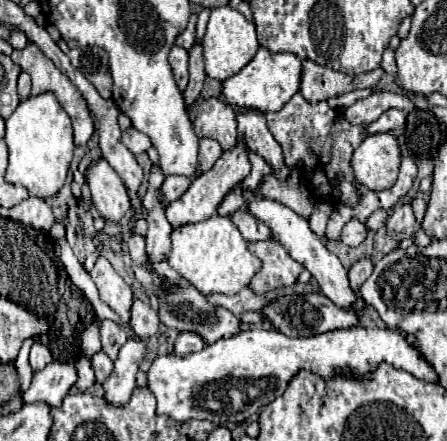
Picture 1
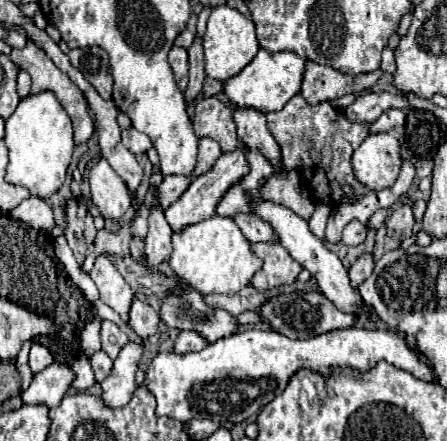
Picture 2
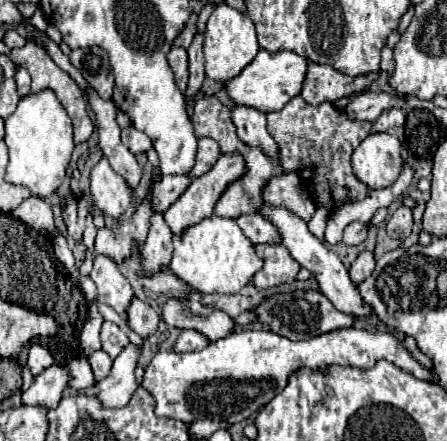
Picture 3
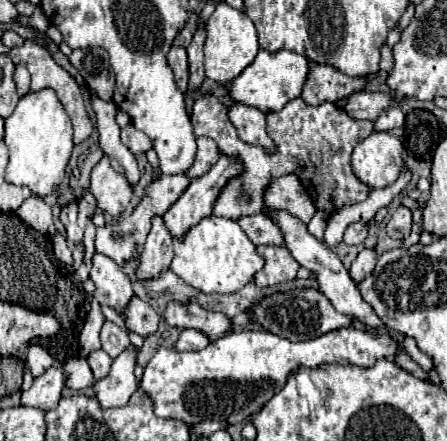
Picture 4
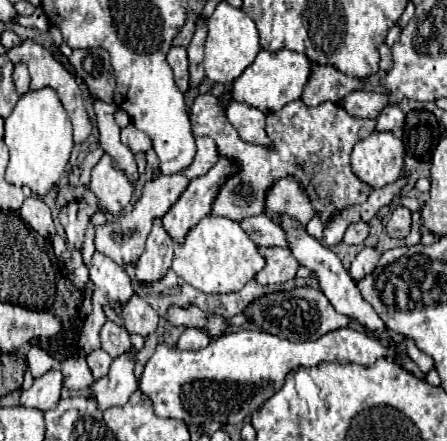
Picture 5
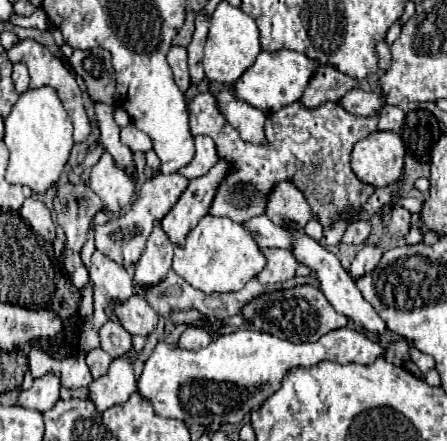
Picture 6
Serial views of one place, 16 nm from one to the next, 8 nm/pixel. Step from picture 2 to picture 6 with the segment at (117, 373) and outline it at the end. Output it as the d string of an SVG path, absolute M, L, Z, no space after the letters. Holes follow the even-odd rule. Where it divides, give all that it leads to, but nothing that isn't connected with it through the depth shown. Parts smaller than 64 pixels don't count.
M124 354L116 358L110 364L108 374L94 380L88 388L90 388L90 398L96 402L96 408L100 408L100 412L112 406L126 404L130 394L136 392L136 376L128 356Z

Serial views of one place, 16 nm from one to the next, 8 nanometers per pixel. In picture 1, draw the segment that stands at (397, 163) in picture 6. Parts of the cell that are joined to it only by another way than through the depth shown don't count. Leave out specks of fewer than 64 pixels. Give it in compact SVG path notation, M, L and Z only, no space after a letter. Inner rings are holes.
M392 134L366 136L354 150L352 170L358 184L368 190L392 188L400 170L400 146Z

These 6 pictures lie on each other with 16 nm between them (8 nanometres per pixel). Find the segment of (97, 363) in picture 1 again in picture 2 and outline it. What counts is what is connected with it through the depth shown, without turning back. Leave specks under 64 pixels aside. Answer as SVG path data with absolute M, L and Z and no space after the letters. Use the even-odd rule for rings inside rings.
M102 350L96 352L94 356L90 356L90 364L92 364L92 370L96 374L96 382L102 382L110 374L110 370L112 370L112 360Z

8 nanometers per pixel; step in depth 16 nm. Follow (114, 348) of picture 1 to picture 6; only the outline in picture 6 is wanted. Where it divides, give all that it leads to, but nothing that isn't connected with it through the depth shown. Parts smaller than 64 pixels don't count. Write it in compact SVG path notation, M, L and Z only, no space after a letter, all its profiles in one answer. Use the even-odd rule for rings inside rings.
M108 320L100 328L100 344L102 344L102 350L108 352L112 358L122 356L132 350L132 338L130 338L128 330L112 320Z

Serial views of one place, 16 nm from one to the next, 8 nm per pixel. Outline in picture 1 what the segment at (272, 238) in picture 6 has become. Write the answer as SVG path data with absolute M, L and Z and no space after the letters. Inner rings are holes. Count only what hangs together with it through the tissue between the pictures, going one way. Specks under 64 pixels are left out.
M234 212L232 216L228 216L232 220L232 224L236 224L236 228L240 230L240 234L250 240L250 242L256 242L256 240L268 240L272 238L272 232L268 230L266 224L258 222L254 216L250 216L248 212Z

